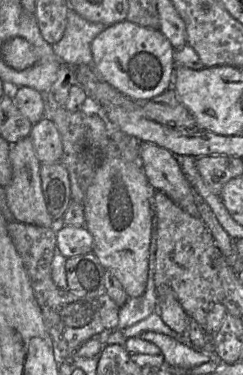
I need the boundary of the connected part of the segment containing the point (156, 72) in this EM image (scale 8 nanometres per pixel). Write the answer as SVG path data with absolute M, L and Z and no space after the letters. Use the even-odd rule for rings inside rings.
M128 20L108 26L91 43L93 67L97 73L116 90L135 101L150 100L172 87L175 50L159 30Z

